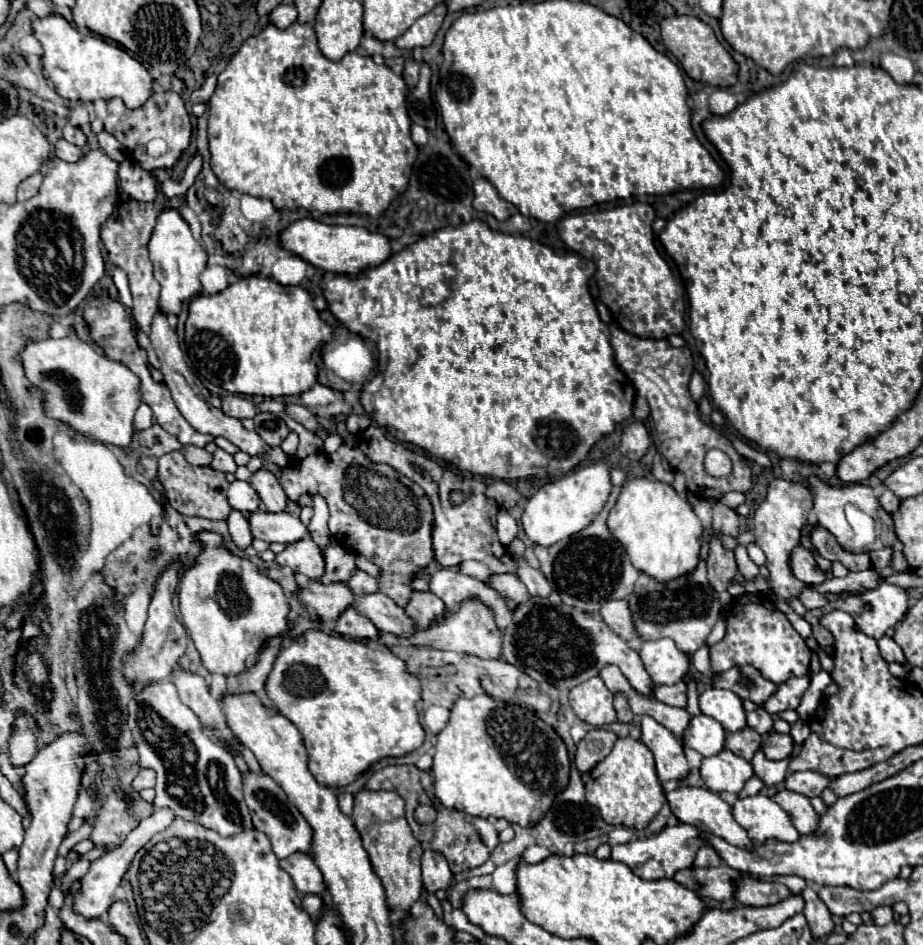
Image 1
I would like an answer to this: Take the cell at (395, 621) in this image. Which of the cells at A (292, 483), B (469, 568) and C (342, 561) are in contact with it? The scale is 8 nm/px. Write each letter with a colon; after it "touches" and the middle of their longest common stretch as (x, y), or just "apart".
A: touches (391, 598)
B: apart
C: apart

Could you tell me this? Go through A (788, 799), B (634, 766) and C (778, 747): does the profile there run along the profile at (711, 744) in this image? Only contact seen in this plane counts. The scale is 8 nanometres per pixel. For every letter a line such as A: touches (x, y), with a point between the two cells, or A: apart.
A: apart
B: apart
C: apart

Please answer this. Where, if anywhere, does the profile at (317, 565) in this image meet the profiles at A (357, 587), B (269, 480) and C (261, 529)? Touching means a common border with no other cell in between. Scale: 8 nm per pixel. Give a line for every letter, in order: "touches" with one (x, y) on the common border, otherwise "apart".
A: apart
B: apart
C: touches (296, 540)

